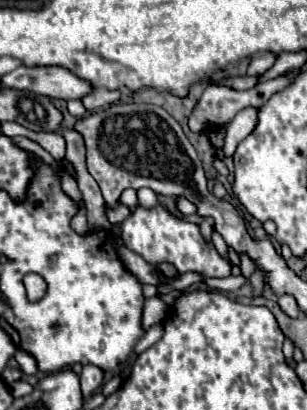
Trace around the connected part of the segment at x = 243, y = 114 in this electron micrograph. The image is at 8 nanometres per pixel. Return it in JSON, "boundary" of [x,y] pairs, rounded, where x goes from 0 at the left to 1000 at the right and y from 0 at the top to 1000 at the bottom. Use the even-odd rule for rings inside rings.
{"boundary":[[[801,261],[788,271],[775,271],[775,280],[749,295],[749,310],[736,320],[736,349],[723,363],[730,383],[756,383],[775,349],[788,339],[801,339],[840,305],[840,266],[834,261]]]}

